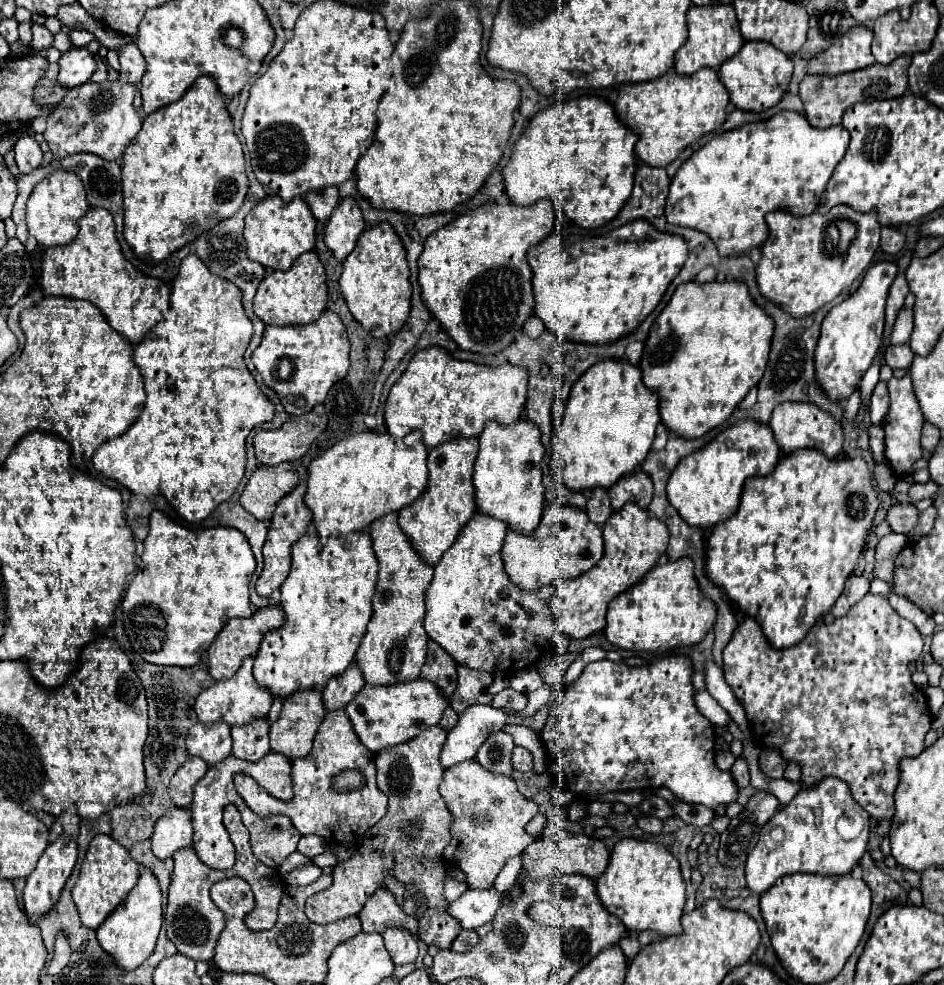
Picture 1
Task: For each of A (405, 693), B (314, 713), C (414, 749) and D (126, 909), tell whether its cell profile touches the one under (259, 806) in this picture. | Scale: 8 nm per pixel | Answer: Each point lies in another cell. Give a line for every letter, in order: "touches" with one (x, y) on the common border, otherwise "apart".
A: touches (356, 734)
B: touches (313, 739)
C: touches (382, 793)
D: apart

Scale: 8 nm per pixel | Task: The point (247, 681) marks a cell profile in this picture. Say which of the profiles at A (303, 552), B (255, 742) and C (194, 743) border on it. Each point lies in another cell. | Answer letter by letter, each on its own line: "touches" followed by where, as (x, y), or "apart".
A: touches (257, 681)
B: touches (249, 721)
C: touches (214, 722)

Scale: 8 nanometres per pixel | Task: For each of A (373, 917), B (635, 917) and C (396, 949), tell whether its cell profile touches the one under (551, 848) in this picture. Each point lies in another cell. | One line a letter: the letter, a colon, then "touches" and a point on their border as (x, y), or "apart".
A: apart
B: touches (606, 866)
C: apart

